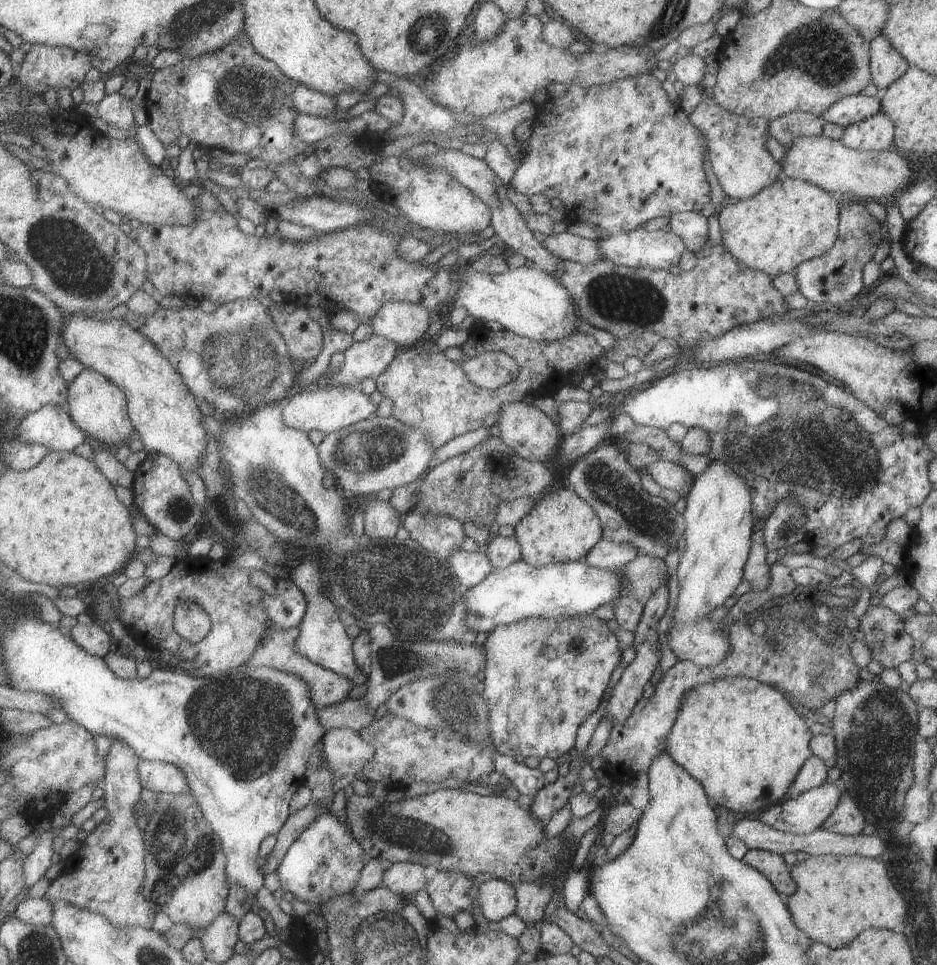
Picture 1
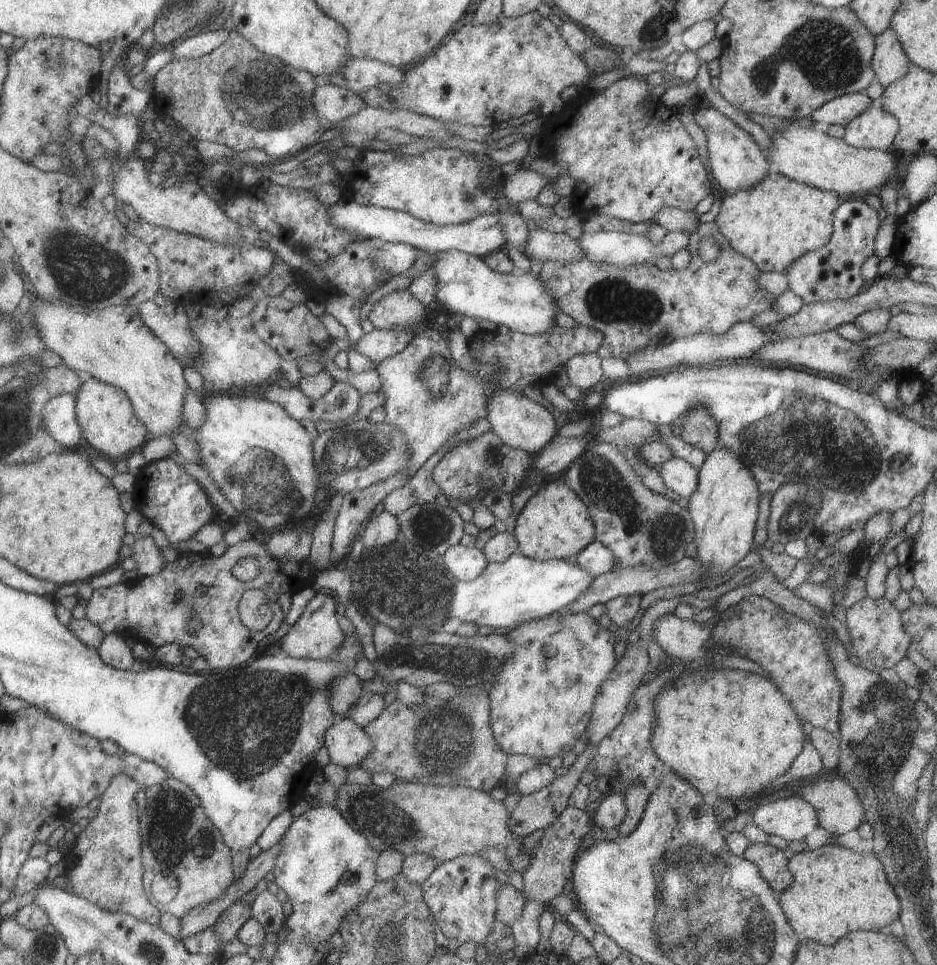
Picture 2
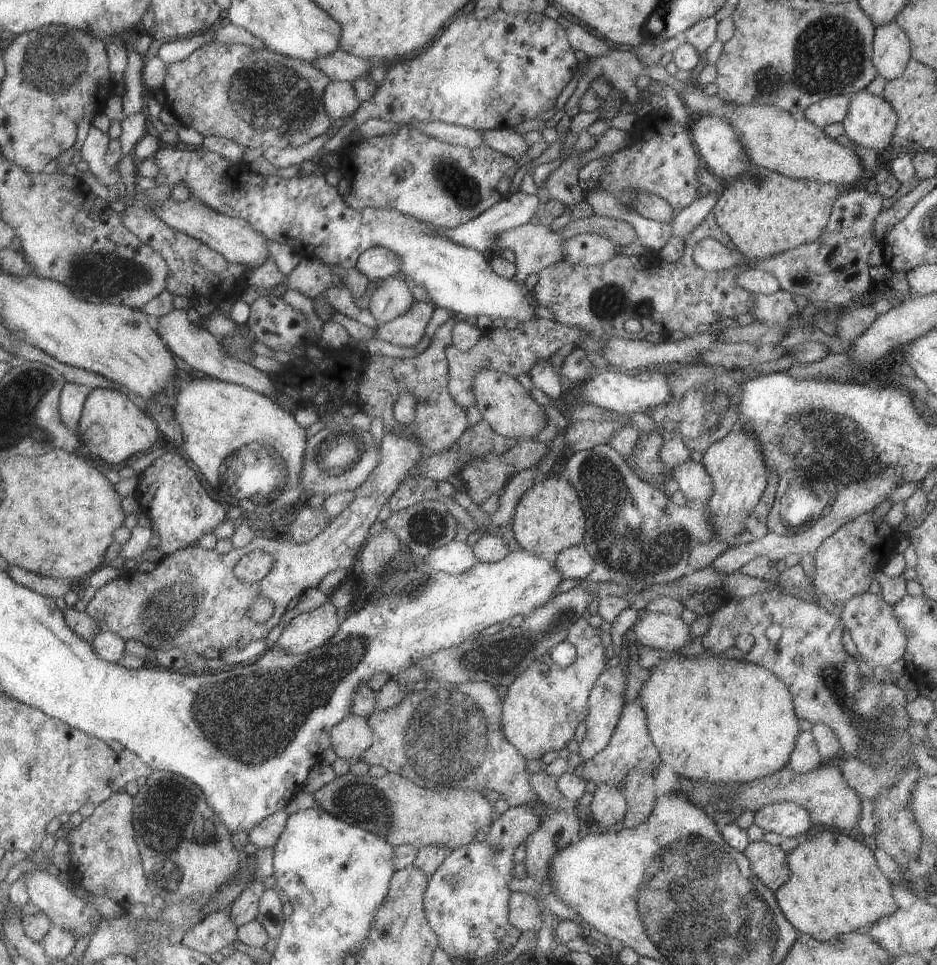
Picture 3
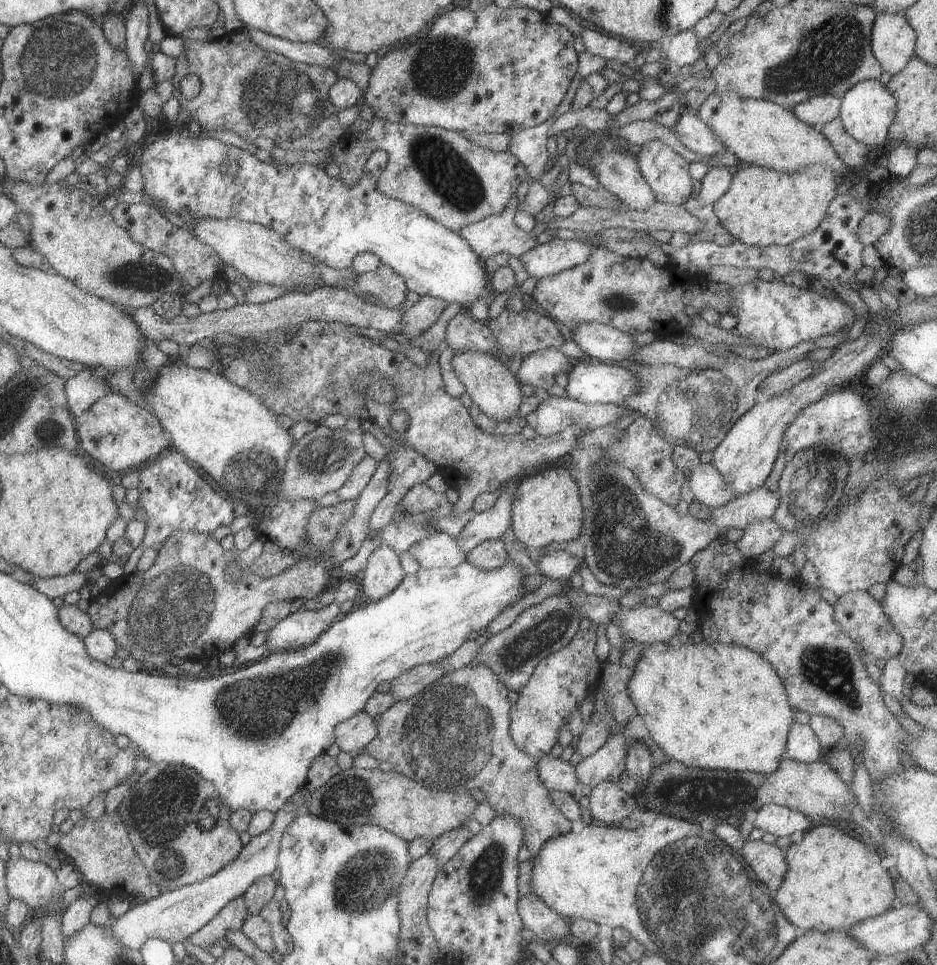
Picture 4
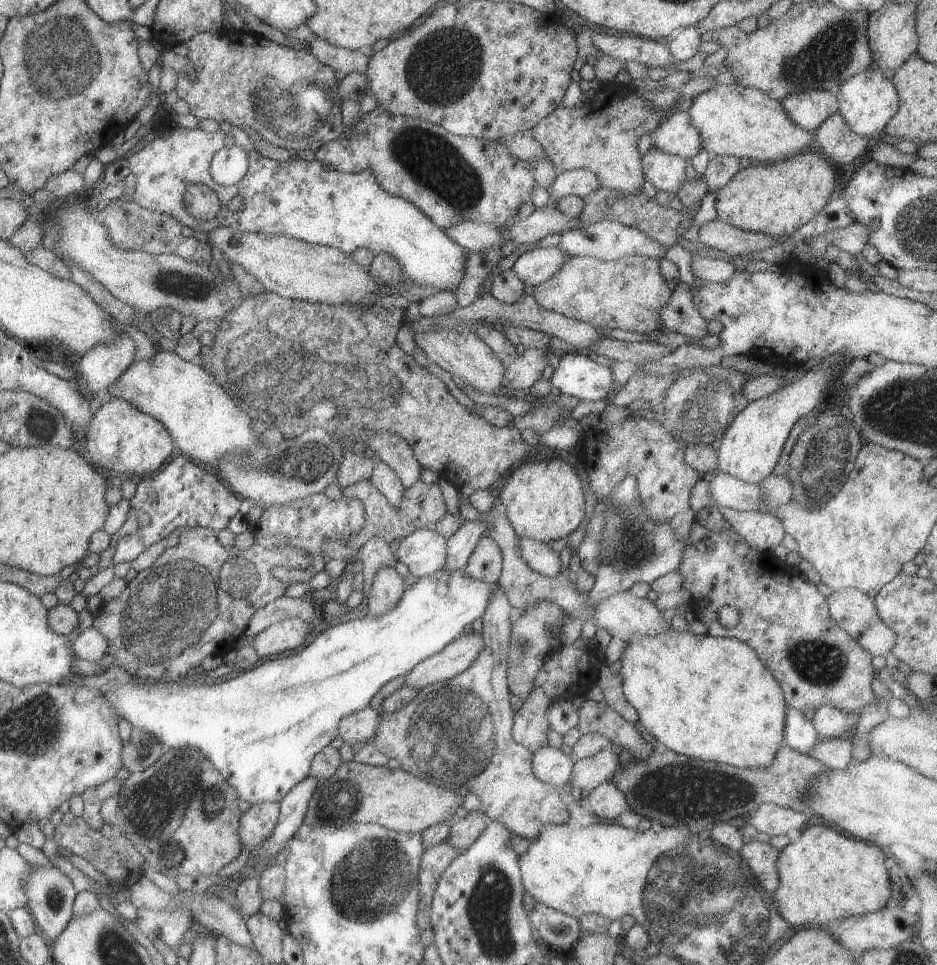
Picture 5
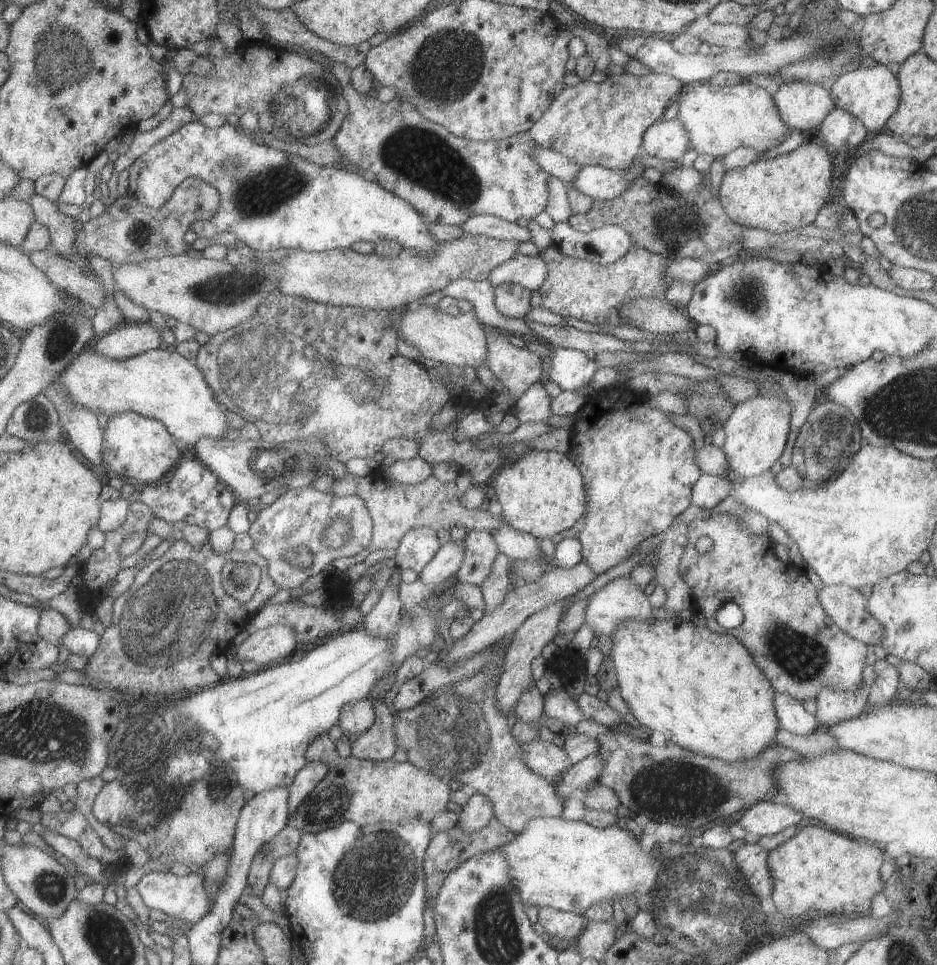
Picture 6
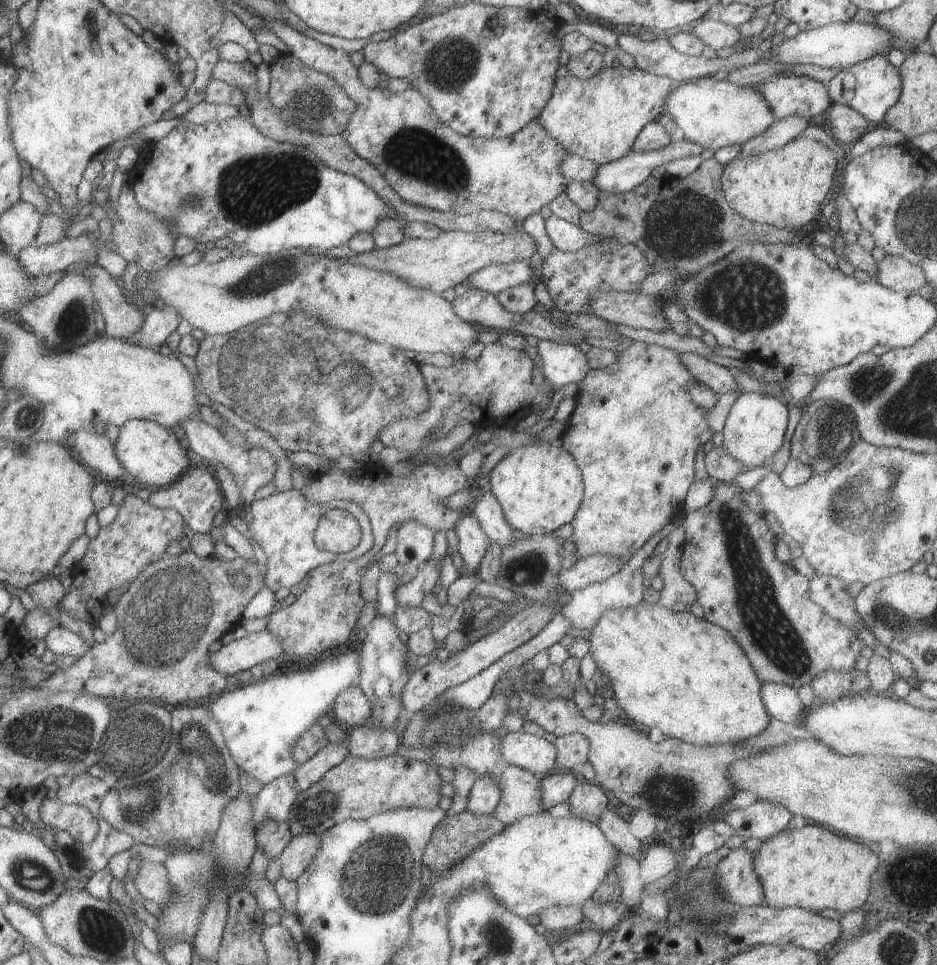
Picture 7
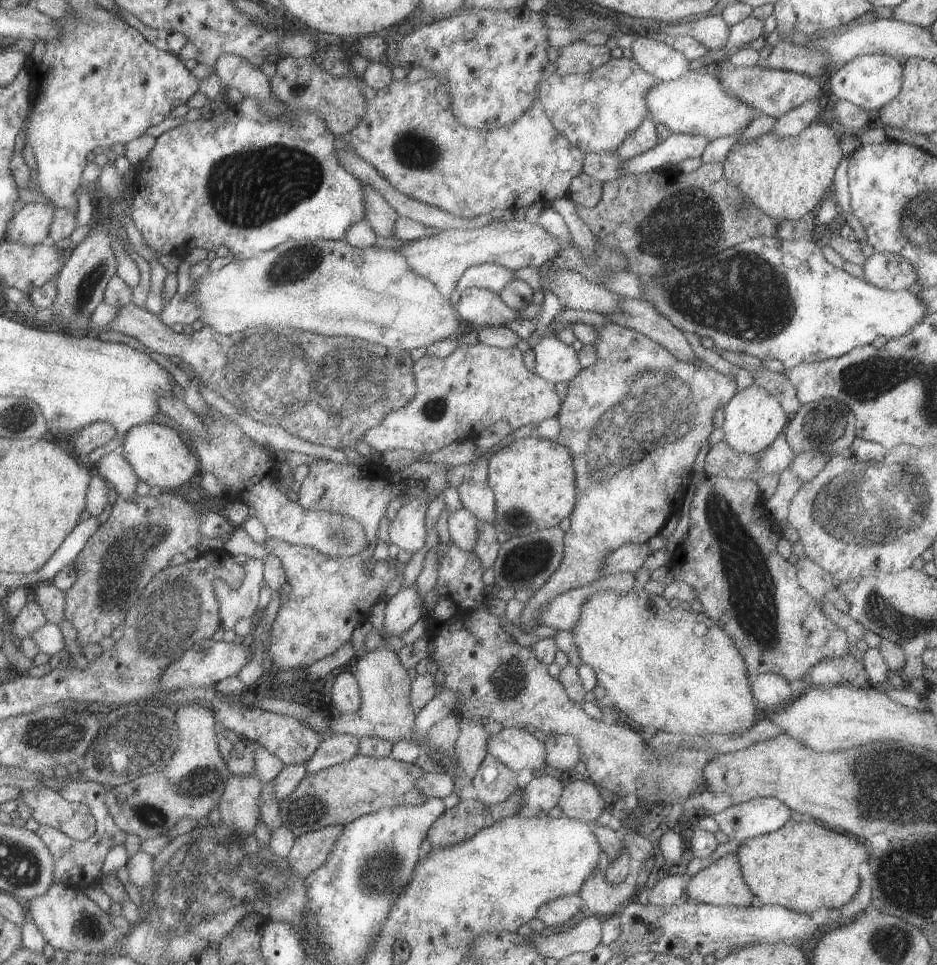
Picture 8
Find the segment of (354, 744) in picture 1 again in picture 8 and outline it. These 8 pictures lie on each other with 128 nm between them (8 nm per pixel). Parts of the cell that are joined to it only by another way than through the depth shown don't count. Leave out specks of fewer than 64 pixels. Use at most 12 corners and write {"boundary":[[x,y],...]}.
{"boundary":[[340,672],[331,705],[341,715],[360,708],[360,691],[351,672]]}

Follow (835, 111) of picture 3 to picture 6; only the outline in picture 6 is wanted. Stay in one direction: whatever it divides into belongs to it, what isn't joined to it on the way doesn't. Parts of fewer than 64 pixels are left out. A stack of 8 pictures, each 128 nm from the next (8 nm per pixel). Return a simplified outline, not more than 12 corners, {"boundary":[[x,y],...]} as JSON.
{"boundary":[[792,81],[771,96],[783,123],[810,135],[836,108],[828,86]]}

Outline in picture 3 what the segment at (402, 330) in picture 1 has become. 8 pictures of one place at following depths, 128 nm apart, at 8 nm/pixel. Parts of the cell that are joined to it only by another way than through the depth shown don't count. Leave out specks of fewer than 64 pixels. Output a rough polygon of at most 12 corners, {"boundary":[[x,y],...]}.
{"boundary":[[399,274],[368,286],[378,324],[405,314],[414,300]]}

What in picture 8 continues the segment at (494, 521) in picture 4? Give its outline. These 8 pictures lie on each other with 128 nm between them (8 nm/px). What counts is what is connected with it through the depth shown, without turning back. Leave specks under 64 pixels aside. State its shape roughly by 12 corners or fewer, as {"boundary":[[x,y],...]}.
{"boundary":[[416,584],[401,587],[386,602],[381,624],[399,637],[421,616]]}

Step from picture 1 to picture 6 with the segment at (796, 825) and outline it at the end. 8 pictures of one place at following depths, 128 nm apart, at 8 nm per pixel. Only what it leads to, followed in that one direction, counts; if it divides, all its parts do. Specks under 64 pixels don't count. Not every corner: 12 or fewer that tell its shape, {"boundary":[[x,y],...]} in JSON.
{"boundary":[[761,801],[737,822],[763,837],[797,825],[804,815],[788,805]]}

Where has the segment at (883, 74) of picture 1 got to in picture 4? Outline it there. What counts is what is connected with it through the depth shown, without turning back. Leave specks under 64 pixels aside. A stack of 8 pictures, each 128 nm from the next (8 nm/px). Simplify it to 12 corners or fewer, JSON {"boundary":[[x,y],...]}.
{"boundary":[[903,11],[876,13],[870,39],[882,72],[903,70],[916,34]]}

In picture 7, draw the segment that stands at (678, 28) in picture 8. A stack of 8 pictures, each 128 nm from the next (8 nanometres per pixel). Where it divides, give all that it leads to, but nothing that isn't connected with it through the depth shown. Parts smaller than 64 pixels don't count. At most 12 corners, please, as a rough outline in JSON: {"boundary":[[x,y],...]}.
{"boundary":[[703,20],[687,30],[715,51],[742,39],[737,27]]}

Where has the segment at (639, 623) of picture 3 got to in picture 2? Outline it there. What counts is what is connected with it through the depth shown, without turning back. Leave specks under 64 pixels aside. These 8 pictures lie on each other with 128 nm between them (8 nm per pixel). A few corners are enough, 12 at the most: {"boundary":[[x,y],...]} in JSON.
{"boundary":[[659,616],[650,636],[679,660],[697,660],[713,624]]}

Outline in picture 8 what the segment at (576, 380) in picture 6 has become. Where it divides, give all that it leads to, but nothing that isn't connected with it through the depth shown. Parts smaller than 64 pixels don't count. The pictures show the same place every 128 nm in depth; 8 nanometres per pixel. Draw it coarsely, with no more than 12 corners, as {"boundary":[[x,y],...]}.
{"boundary":[[551,332],[532,349],[535,373],[553,386],[582,370],[575,350]]}

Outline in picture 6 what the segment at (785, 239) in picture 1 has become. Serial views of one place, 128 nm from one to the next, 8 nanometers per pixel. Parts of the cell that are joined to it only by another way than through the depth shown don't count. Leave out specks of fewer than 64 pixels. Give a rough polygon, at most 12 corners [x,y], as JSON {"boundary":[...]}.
{"boundary":[[817,140],[727,172],[729,221],[782,234],[830,201]]}

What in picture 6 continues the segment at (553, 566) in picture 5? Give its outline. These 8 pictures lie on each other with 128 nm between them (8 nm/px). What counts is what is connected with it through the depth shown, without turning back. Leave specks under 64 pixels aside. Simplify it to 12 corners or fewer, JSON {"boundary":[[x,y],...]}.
{"boundary":[[503,522],[491,533],[509,560],[538,562],[539,540]]}

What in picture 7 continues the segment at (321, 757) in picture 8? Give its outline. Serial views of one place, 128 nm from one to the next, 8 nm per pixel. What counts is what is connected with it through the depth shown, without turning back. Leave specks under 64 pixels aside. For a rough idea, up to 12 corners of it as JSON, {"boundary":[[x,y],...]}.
{"boundary":[[328,744],[292,773],[298,794],[318,782],[348,751]]}

